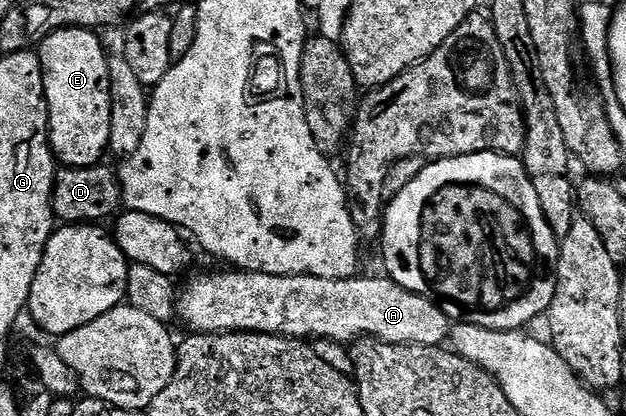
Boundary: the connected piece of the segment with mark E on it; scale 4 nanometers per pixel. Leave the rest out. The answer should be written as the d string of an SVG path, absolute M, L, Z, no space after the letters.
M59 28L54 34L50 34L39 45L38 55L42 66L42 78L44 79L44 97L48 103L48 141L52 147L52 154L57 161L66 168L89 168L101 163L108 152L110 142L110 114L112 113L112 87L110 86L110 66L108 65L109 53L104 53L104 44L99 40L97 33L90 28Z

